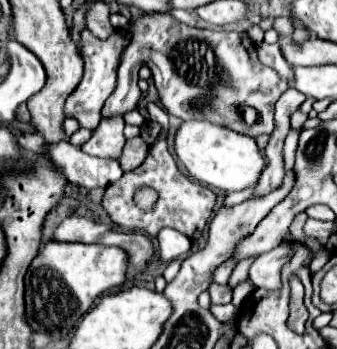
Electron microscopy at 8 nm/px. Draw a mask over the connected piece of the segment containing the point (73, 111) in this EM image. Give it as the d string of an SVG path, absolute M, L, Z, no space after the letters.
M82 30L80 32L80 44L82 44L82 58L86 62L86 68L84 68L84 78L80 80L78 88L68 96L66 104L64 104L64 114L70 116L70 118L76 118L80 122L82 128L88 128L88 130L94 130L100 122L100 110L106 102L106 98L114 92L116 88L116 80L114 80L114 74L116 74L116 68L120 64L120 54L122 50L128 46L128 38L124 38L122 34L122 40L120 40L120 30L116 30L108 40L100 40L96 38L90 30Z

